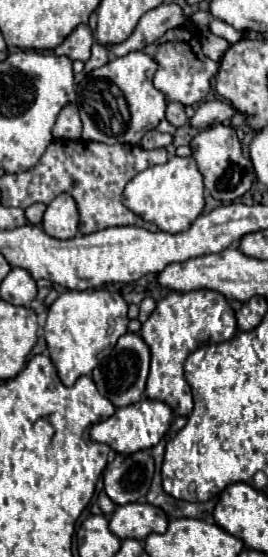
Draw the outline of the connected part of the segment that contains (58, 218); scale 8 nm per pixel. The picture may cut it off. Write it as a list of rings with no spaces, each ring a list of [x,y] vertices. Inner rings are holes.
[[[62,193],[48,205],[42,227],[56,239],[72,239],[78,233],[78,207],[72,195]]]

